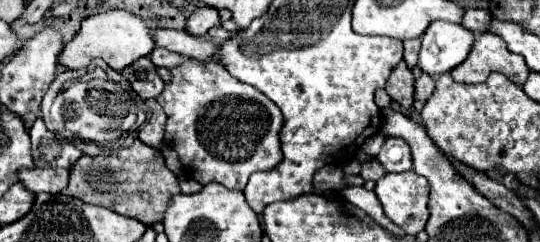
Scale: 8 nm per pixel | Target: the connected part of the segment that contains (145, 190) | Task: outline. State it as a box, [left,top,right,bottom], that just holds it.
[64,138,180,226]

